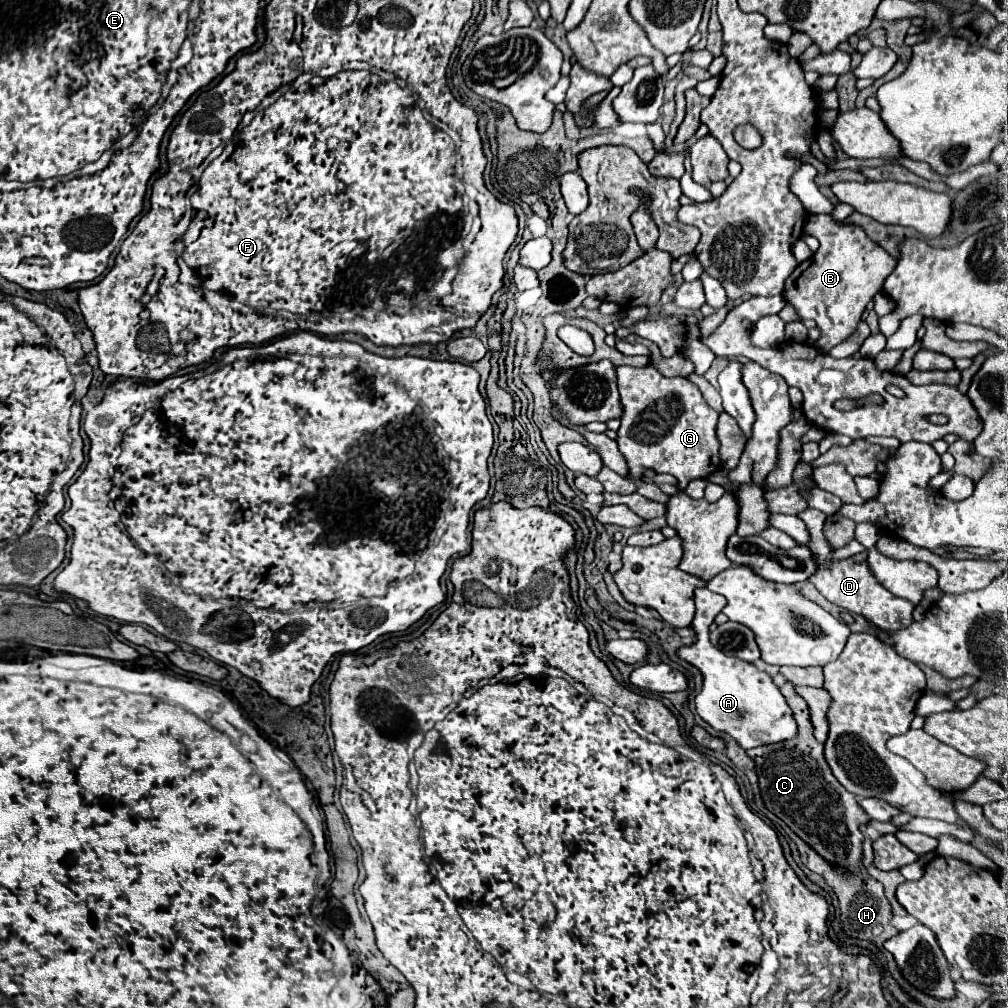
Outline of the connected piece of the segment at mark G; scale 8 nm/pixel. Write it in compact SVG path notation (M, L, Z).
M645 364L641 368L617 366L617 386L623 404L623 418L621 428L617 432L617 444L629 464L631 474L639 474L643 468L653 468L657 474L667 472L677 478L677 488L683 490L691 480L695 478L707 480L713 472L721 470L719 440L715 432L719 414L707 406L699 388L691 380L681 376L667 378L653 364Z

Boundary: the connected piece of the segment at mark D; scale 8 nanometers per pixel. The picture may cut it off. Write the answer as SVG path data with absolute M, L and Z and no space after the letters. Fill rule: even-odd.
M849 560L833 562L831 568L821 566L821 570L817 570L815 576L811 576L809 580L829 602L837 604L839 608L843 608L851 614L861 614L863 618L877 624L881 630L899 630L899 628L907 628L913 622L913 618L911 618L913 604L903 598L893 596L883 586L879 586L879 582L875 582L875 578L871 578L871 572L867 570L867 562L863 562L863 564L855 564Z

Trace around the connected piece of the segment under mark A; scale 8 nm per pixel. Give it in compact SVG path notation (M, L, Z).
M697 588L695 590L695 618L693 618L697 642L691 646L683 646L677 652L679 658L697 666L703 674L703 690L695 698L697 714L717 732L727 732L729 736L733 736L745 750L761 746L761 744L793 740L799 732L797 722L783 694L773 684L771 676L757 670L753 664L747 664L739 658L731 658L723 654L721 650L717 650L715 646L711 646L709 626L713 618L723 610L723 606L725 606L723 596L707 588Z

